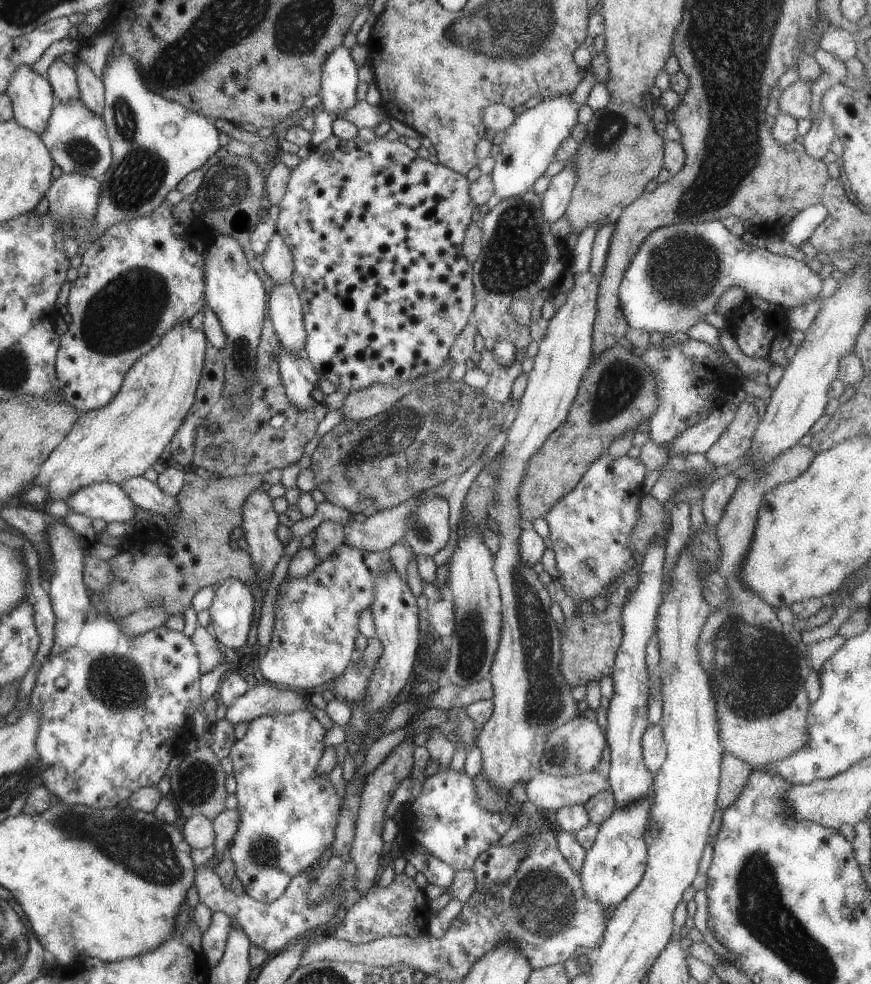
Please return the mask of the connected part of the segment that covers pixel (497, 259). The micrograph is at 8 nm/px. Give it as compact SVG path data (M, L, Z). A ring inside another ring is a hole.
M531 188L519 196L501 199L481 217L479 225L482 230L481 252L472 262L475 301L470 319L484 345L475 367L488 374L488 383L481 388L484 395L505 404L509 400L512 382L521 373L521 362L526 358L527 344L531 340L529 329L513 320L509 303L516 298L529 299L532 301L531 322L540 318L543 302L555 294L555 286L566 269L569 250L563 240L549 233L550 224L541 214L540 195ZM498 340L508 340L515 345L514 363L510 367L499 366L492 357L493 345Z

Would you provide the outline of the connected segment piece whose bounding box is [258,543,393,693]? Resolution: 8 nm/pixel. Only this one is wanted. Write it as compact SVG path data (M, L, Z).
M341 543L311 572L299 578L289 579L286 576L276 594L270 641L265 656L258 662L263 678L277 686L281 684L287 688L296 688L296 691L303 693L338 677L356 654L353 642L360 633L357 628L358 614L371 604L376 576L390 567L393 568L387 552L364 551Z

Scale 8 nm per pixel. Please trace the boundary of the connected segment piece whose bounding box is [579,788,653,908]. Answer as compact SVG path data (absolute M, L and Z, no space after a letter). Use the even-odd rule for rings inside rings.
M653 790L644 797L614 811L598 825L593 844L586 850L579 870L581 886L589 900L596 900L605 908L621 902L639 882L646 867L646 844L643 831L648 826L648 814Z

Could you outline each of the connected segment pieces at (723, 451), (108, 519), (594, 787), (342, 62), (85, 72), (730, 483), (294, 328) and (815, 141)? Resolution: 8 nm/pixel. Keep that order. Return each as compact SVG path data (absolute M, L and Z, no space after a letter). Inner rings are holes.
M740 402L729 426L704 452L706 460L714 467L723 467L727 462L733 462L750 447L751 434L760 421L754 407L753 402Z
M93 483L69 495L65 507L87 518L99 518L105 523L133 521L135 505L117 483Z
M539 770L524 784L531 809L549 814L561 807L583 805L599 791L609 788L606 778L595 770L569 777L556 777Z
M344 45L336 46L324 58L322 69L320 70L320 92L321 102L319 109L328 112L335 117L338 112L348 109L357 102L356 86L359 84L357 79L357 66L353 63L349 55L349 49Z
M75 55L74 71L76 74L79 98L93 114L101 115L104 107L104 86L102 80L97 78L91 71L90 66L86 65Z
M727 473L714 479L707 488L703 490L702 515L705 525L715 526L721 518L726 502L731 498L734 488L739 484L739 479L733 473Z
M291 283L275 285L266 299L267 317L272 322L273 330L279 339L280 346L294 355L301 356L304 352L306 332L302 321L302 308L300 298Z
M819 110L809 130L803 136L804 153L812 159L822 159L835 136L832 118Z

